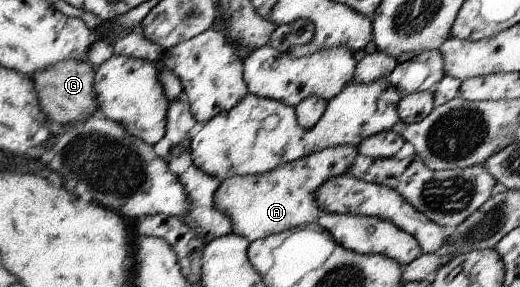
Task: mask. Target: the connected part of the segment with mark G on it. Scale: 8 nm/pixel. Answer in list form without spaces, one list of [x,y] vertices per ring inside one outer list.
[[[88,59],[64,60],[50,70],[41,72],[34,77],[36,91],[41,107],[50,120],[68,126],[87,121],[94,113],[98,113],[99,104],[94,94],[96,68]]]

